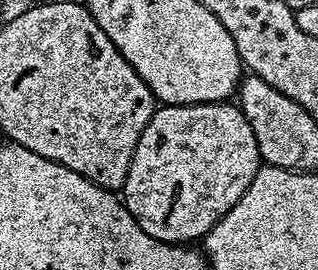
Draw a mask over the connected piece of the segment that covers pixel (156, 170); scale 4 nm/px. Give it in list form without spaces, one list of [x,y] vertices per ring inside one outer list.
[[[206,101],[200,105],[160,104],[145,131],[141,131],[141,139],[137,139],[137,151],[133,151],[121,200],[145,235],[153,235],[158,241],[195,243],[206,237],[207,232],[230,211],[233,203],[245,195],[260,164],[257,135],[253,135],[251,121],[245,119],[238,104],[227,101]]]

